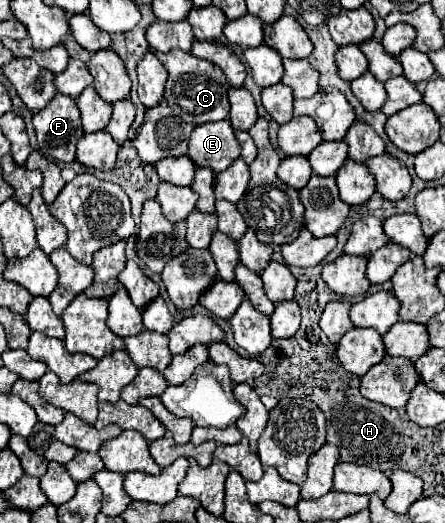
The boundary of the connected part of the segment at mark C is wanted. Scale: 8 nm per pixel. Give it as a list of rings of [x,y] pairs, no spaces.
[[[171,50],[167,54],[155,52],[155,56],[163,62],[163,66],[169,72],[169,80],[165,86],[165,100],[175,116],[181,116],[189,124],[219,122],[229,118],[229,100],[227,100],[229,84],[219,66],[213,66],[211,62],[201,60],[191,52],[183,50]]]

